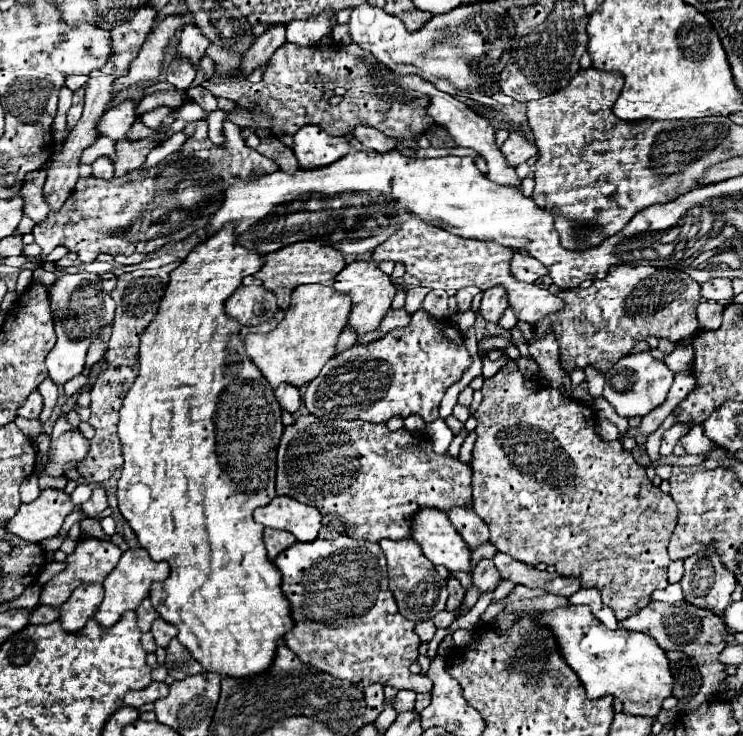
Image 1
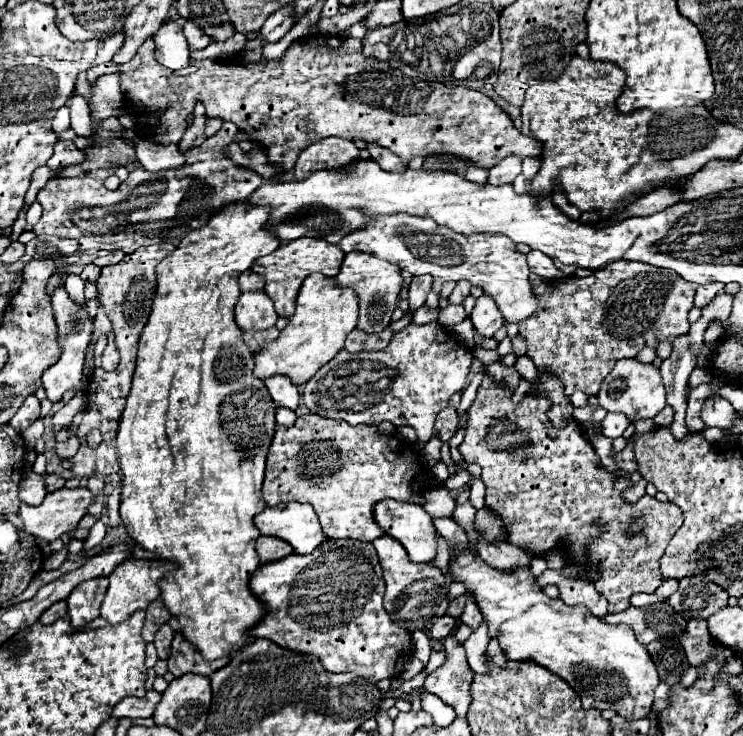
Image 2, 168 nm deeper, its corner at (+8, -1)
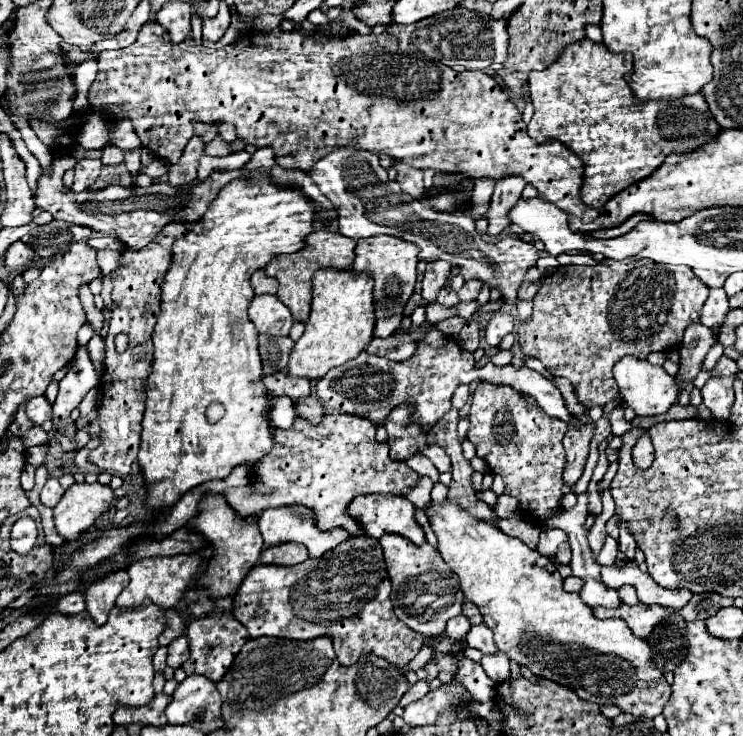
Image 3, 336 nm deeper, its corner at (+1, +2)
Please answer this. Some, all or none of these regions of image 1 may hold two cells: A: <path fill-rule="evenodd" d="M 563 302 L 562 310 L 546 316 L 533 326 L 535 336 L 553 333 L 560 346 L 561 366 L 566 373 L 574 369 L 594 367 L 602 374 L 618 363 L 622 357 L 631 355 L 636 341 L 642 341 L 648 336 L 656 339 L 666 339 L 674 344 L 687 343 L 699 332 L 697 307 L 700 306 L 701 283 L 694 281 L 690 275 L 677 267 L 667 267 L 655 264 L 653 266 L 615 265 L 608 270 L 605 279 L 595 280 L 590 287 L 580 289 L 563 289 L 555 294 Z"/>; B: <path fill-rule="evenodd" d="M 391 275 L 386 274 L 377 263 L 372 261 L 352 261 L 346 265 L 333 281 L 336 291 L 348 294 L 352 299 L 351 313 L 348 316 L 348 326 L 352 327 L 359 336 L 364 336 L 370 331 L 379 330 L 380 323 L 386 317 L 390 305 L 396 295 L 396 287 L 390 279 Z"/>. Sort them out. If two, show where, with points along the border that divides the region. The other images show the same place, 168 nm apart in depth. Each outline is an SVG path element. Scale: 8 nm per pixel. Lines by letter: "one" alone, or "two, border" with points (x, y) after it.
A: one
B: one

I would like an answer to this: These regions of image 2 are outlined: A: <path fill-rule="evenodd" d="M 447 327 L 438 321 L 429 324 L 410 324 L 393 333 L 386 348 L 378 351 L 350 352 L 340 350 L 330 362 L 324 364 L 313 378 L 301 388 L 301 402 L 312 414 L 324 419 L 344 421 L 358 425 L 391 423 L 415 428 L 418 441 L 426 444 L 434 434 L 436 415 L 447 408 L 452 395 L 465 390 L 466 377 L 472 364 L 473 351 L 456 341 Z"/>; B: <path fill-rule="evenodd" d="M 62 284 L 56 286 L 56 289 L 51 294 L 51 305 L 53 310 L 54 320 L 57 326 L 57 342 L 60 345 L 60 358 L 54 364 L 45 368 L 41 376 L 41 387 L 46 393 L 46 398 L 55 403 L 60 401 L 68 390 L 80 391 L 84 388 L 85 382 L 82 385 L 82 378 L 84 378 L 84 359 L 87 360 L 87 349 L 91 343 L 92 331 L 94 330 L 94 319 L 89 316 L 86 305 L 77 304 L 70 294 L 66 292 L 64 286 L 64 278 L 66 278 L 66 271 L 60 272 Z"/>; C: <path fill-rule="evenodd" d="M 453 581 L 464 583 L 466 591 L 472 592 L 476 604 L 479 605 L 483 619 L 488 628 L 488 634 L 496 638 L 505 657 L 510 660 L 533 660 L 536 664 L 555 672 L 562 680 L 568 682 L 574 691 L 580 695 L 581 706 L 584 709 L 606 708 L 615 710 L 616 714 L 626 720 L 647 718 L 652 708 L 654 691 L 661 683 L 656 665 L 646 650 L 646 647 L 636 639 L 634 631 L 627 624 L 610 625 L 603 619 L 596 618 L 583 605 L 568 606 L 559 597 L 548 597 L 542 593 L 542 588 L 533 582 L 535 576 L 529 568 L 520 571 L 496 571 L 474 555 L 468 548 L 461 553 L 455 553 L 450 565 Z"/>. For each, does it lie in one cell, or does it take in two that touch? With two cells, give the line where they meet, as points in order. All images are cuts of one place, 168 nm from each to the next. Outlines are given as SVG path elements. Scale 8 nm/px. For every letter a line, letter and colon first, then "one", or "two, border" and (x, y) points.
A: one
B: one
C: one

